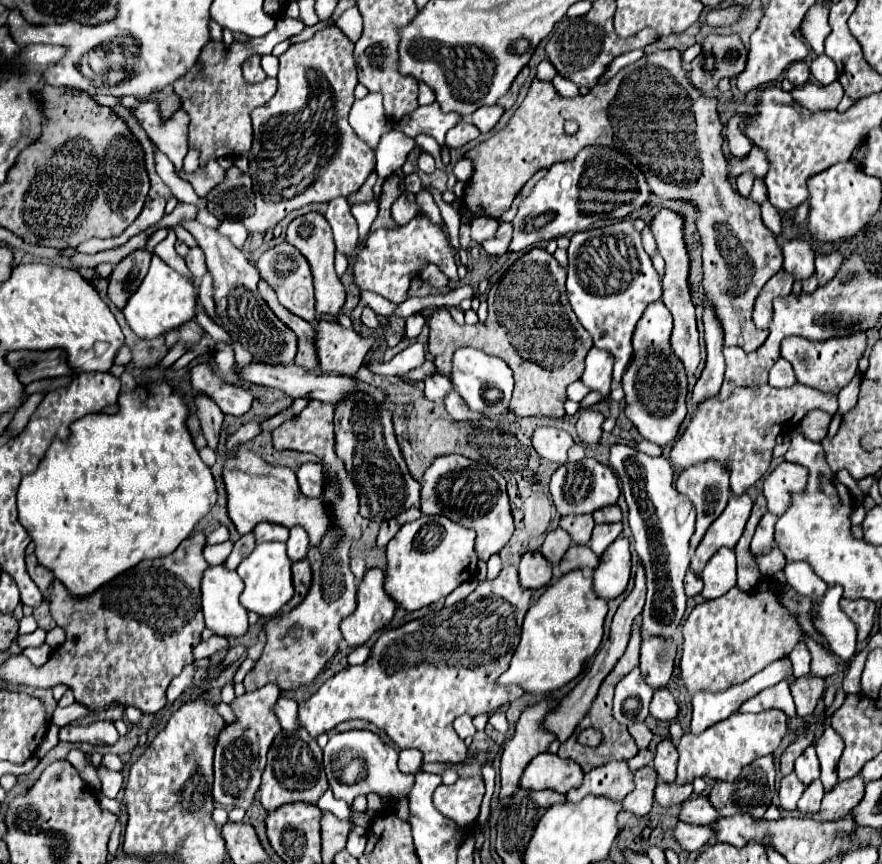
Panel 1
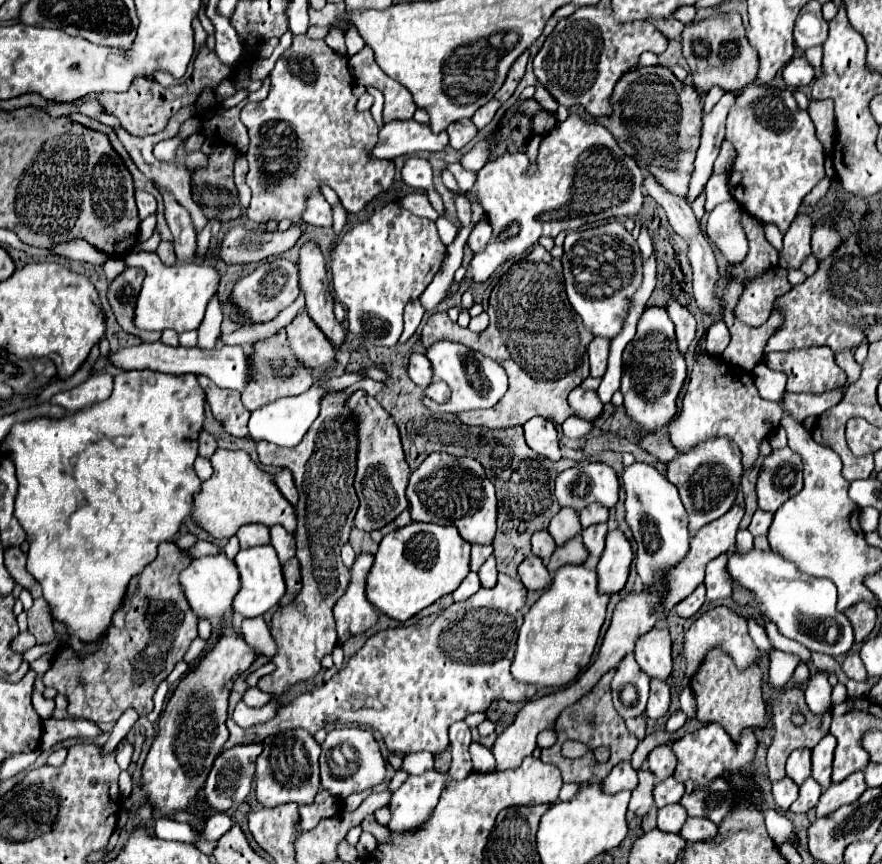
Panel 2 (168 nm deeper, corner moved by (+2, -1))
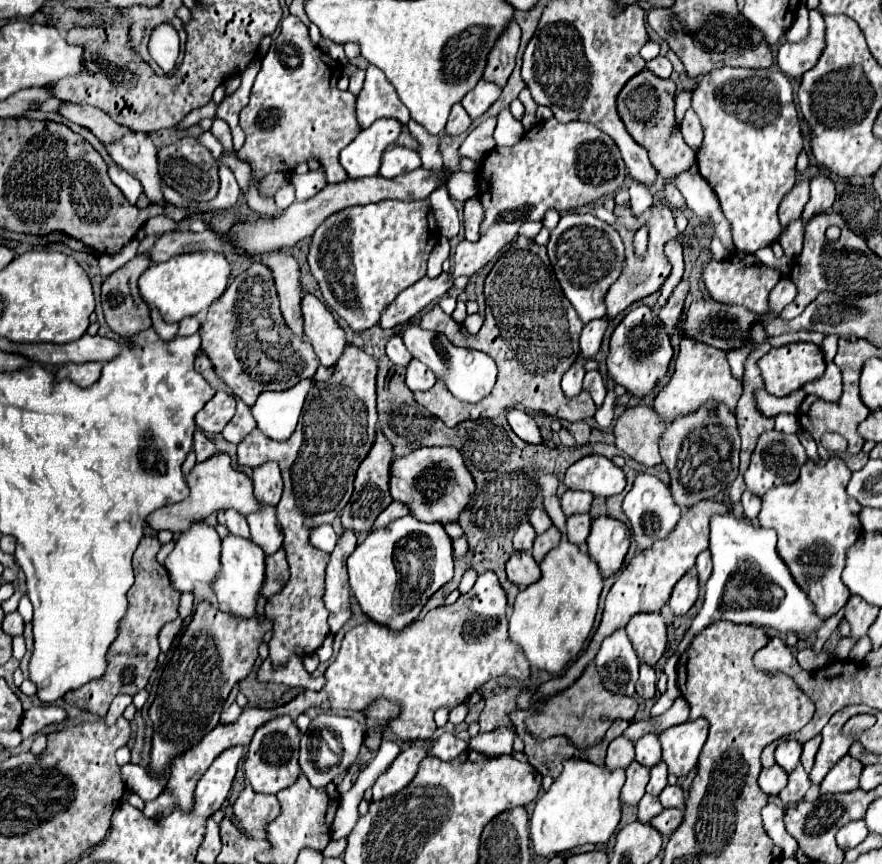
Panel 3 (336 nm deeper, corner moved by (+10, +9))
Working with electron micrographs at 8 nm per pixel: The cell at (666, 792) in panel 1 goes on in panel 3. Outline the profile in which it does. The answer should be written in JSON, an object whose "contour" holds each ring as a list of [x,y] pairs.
{"contour":[[[659,762],[651,768],[651,780],[647,784],[647,792],[653,796],[659,796],[665,786],[667,786],[667,764]]]}

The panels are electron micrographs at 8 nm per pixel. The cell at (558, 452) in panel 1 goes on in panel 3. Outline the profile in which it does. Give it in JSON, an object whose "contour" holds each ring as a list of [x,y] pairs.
{"contour":[[[509,410],[509,412],[507,412],[507,422],[509,422],[511,430],[513,430],[523,442],[529,442],[529,444],[539,444],[539,442],[541,442],[539,428],[537,428],[535,420],[533,420],[527,412]]]}

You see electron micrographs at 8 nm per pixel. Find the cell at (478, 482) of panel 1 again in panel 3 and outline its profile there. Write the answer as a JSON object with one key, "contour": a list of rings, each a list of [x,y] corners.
{"contour":[[[417,448],[401,458],[393,458],[389,476],[389,494],[395,502],[405,504],[421,522],[455,522],[461,510],[469,504],[475,492],[475,482],[463,464],[457,448]]]}

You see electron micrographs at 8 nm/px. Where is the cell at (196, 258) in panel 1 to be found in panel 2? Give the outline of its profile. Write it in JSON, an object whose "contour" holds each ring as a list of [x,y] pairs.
{"contour":[[[161,190],[165,200],[165,218],[173,234],[175,254],[179,262],[195,262],[195,228],[189,218],[189,212],[175,202],[175,198]]]}

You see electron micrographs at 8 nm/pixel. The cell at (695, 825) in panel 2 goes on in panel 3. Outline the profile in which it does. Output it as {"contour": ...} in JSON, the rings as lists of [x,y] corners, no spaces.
{"contour":[[[667,808],[667,810],[663,810],[659,816],[651,818],[649,824],[651,824],[655,830],[659,830],[661,834],[669,836],[669,834],[681,824],[681,820],[683,820],[683,810],[679,810],[679,808]]]}

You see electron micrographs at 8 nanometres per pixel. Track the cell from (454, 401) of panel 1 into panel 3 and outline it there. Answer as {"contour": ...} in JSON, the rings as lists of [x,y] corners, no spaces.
{"contour":[[[411,360],[411,364],[407,364],[407,374],[405,374],[405,382],[407,382],[407,386],[413,390],[413,392],[417,392],[417,390],[429,390],[429,388],[433,388],[433,384],[435,384],[435,374],[425,366],[425,364],[421,364],[419,360]]]}

